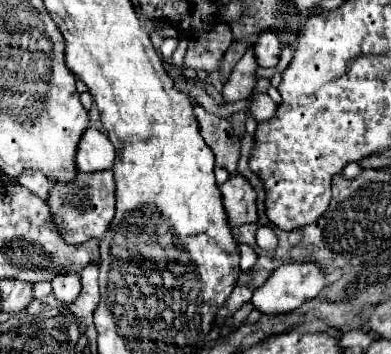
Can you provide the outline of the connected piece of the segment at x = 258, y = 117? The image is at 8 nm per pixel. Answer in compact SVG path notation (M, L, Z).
M257 93L253 97L249 113L255 119L255 123L265 123L265 121L269 121L269 117L275 115L275 109L277 109L277 105L271 101L271 97L267 93Z

